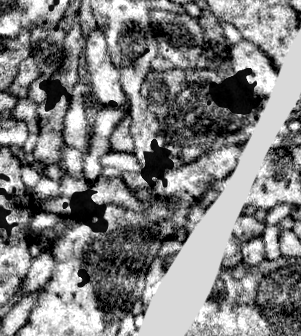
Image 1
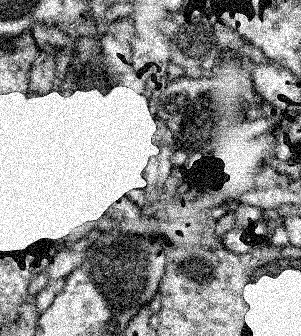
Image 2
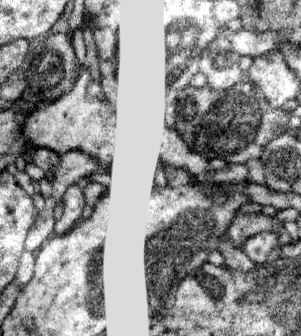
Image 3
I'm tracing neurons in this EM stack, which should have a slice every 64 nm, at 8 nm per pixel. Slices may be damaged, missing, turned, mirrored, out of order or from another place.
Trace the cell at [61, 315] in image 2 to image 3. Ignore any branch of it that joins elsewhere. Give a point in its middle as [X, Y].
[83, 281]

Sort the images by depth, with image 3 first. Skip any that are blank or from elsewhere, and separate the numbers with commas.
3, 1, 2

